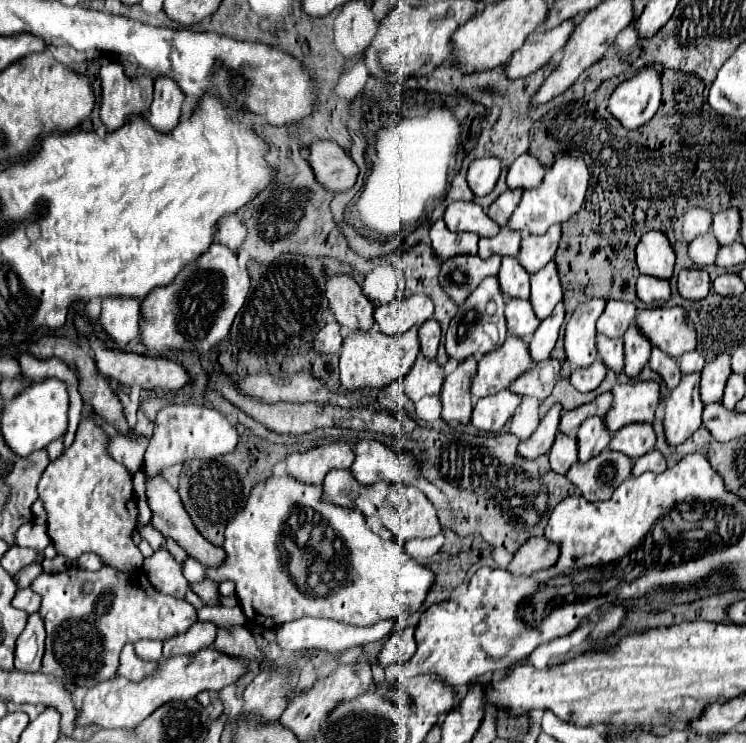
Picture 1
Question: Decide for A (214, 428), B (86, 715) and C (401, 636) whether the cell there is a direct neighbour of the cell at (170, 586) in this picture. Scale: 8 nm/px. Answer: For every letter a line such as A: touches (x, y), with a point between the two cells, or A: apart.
A: apart
B: apart
C: apart

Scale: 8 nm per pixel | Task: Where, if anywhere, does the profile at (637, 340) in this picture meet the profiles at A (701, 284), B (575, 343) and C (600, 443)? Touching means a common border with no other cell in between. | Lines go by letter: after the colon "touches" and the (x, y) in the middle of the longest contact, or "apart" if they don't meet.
A: apart
B: apart
C: apart

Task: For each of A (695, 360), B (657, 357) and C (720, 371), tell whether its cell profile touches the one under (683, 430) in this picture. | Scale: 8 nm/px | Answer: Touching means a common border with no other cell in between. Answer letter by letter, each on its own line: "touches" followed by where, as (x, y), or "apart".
A: touches (691, 373)
B: touches (678, 383)
C: touches (699, 389)

